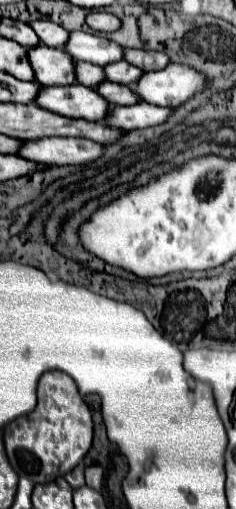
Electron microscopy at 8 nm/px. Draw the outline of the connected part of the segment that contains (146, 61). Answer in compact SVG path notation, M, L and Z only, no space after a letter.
M126 49L126 61L134 63L136 67L140 67L146 73L160 71L170 63L168 55L164 55L160 51L138 51L138 49Z

